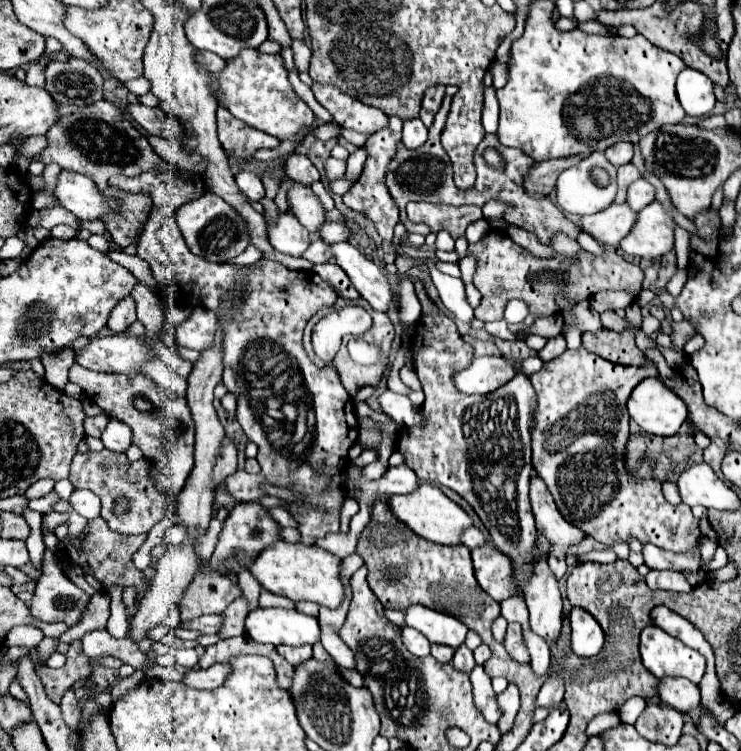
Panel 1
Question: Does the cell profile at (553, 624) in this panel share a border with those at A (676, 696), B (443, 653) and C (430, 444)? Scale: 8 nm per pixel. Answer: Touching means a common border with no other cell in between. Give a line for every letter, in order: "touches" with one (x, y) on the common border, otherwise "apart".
A: apart
B: apart
C: touches (529, 577)

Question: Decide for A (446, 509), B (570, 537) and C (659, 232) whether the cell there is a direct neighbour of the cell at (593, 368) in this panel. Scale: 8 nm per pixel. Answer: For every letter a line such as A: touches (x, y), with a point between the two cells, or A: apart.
A: apart
B: touches (556, 504)
C: apart

